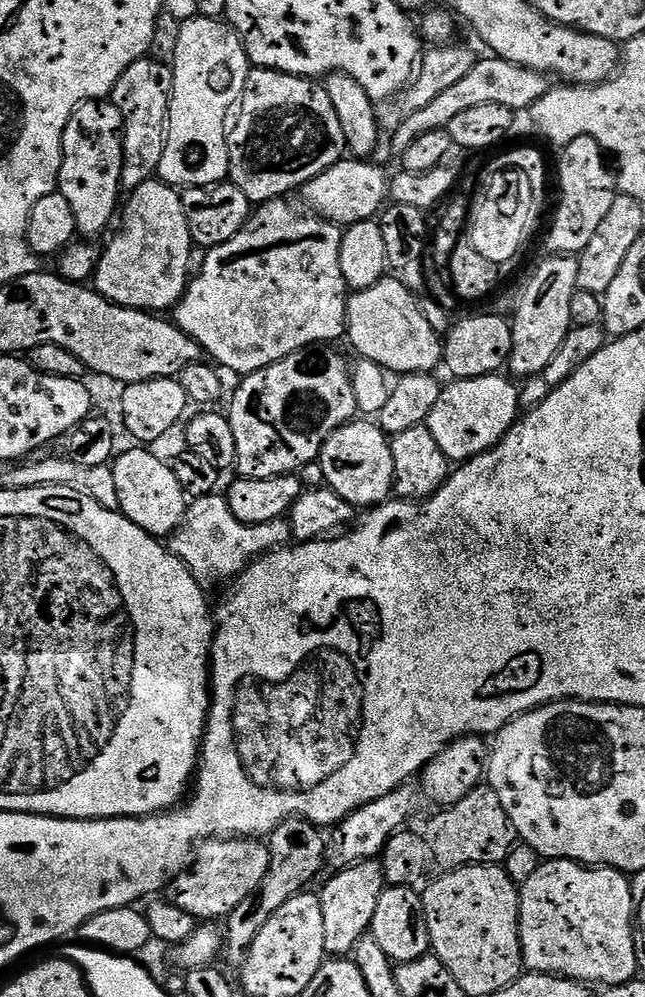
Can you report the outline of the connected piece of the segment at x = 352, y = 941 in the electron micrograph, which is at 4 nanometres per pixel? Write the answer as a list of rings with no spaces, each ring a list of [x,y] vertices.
[[[379,859],[364,860],[329,877],[324,889],[318,892],[322,902],[322,927],[326,933],[324,951],[329,957],[344,958],[356,949],[363,936],[369,935],[374,909],[386,887],[384,869],[380,867]]]

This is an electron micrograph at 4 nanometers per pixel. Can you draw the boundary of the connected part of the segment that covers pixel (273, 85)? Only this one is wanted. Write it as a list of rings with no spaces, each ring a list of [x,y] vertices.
[[[269,68],[249,71],[238,115],[228,134],[228,175],[253,205],[287,197],[295,188],[303,189],[315,176],[345,159],[347,146],[338,110],[334,110],[323,83]]]

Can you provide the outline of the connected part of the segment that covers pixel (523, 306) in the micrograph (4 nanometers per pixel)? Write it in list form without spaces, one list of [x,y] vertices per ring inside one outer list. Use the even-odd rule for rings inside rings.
[[[552,254],[540,264],[540,269],[532,276],[532,281],[520,296],[516,317],[511,317],[512,353],[506,365],[513,377],[539,377],[550,366],[554,354],[562,350],[566,334],[574,327],[571,304],[578,289],[579,259],[575,255],[561,256]],[[516,375],[516,376],[515,376]]]

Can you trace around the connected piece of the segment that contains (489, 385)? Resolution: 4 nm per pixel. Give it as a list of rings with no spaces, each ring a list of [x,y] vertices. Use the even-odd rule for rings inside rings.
[[[497,374],[469,380],[453,379],[444,384],[434,410],[430,410],[426,427],[450,462],[473,460],[490,451],[517,423],[521,415],[520,392],[511,382],[507,375]]]

